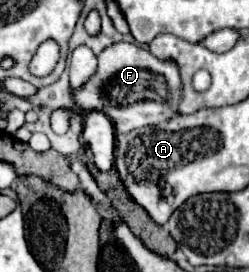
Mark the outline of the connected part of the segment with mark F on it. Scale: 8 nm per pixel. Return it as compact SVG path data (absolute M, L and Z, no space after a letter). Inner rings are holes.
M116 42L98 54L96 74L72 94L72 100L82 114L90 110L104 112L112 120L116 132L158 126L168 122L172 114L178 112L178 104L182 100L180 74L172 62L152 58L146 48L130 42Z

